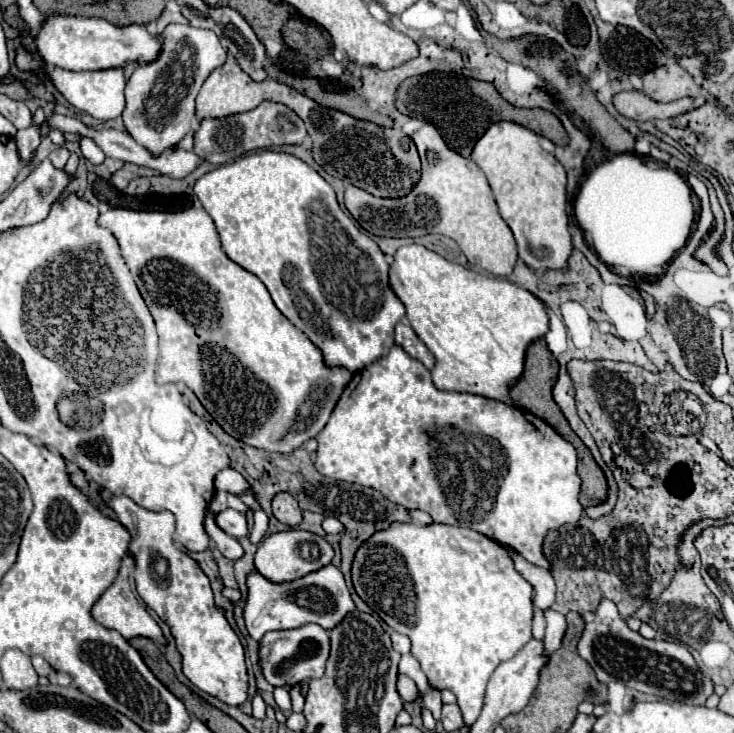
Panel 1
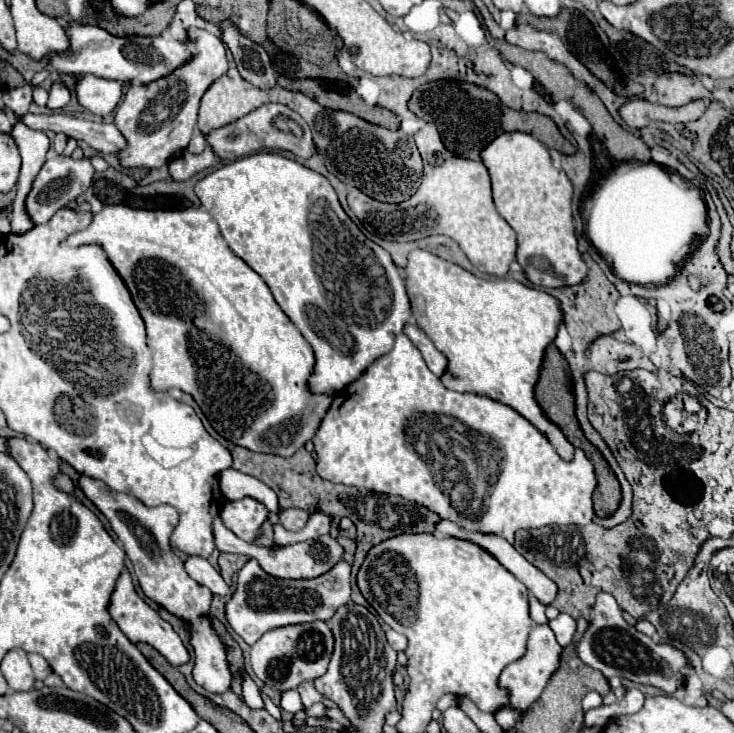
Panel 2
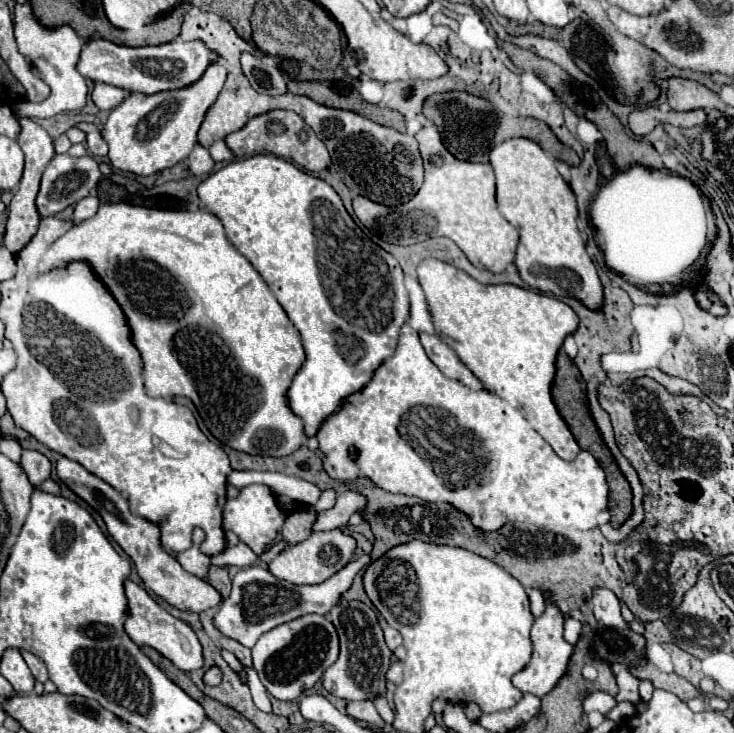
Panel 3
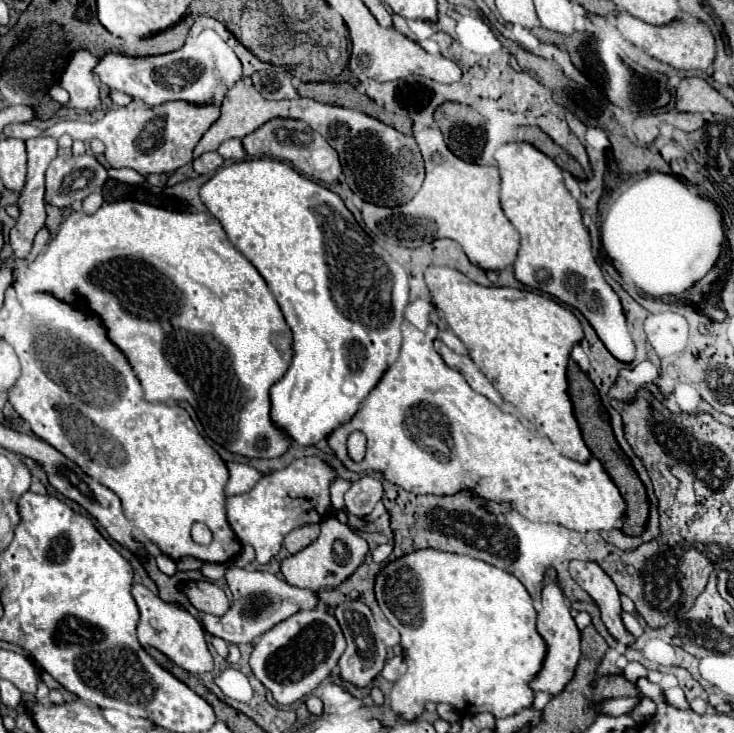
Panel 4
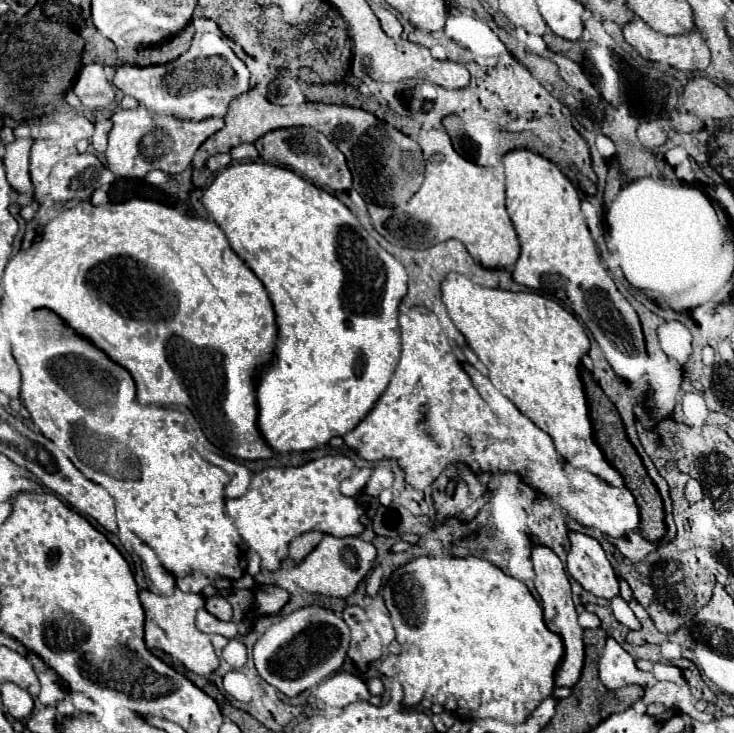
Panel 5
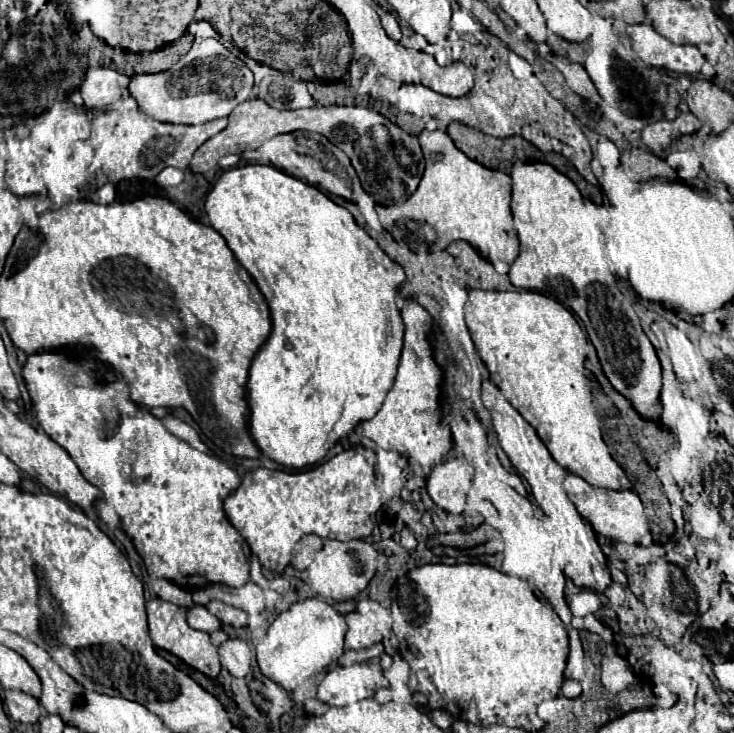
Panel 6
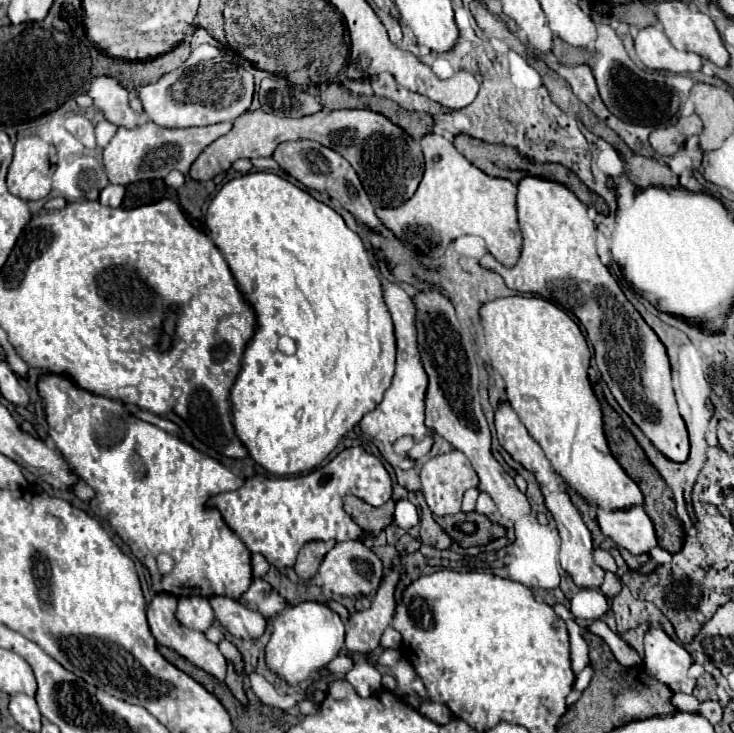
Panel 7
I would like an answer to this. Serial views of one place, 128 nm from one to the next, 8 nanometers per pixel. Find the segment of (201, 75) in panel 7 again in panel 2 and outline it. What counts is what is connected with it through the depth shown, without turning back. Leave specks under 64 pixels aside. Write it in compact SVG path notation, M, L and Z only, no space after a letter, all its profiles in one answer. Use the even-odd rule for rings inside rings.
M68 24L66 28L68 28L68 38L70 38L72 48L64 52L64 56L52 56L44 74L58 70L62 74L76 74L76 76L92 74L98 78L108 78L108 80L118 80L118 82L150 84L154 80L170 76L174 70L190 62L194 56L184 42L178 42L170 36L118 38L96 26Z

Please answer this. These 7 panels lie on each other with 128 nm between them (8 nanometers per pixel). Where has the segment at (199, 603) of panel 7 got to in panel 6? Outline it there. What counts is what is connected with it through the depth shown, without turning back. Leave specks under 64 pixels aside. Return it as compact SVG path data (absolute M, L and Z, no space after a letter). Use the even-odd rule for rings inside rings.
M192 606L186 612L186 622L192 630L200 630L200 632L206 632L206 634L212 634L220 628L218 620L204 606Z

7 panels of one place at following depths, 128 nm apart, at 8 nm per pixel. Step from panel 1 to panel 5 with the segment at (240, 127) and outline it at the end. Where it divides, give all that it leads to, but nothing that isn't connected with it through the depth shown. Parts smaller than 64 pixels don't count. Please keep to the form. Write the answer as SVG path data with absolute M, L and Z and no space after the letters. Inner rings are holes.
M292 126L292 128L274 128L272 132L264 134L260 140L254 142L258 156L266 162L280 162L292 170L296 170L300 176L308 178L316 186L324 186L330 190L350 190L350 170L346 166L344 154L332 146L328 138L322 136L322 132L308 128L308 126Z

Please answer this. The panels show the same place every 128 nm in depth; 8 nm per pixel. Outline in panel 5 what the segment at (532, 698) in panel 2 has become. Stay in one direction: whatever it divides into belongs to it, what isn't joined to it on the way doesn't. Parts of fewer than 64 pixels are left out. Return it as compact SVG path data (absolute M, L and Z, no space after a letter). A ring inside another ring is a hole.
M538 546L534 550L532 562L534 562L534 570L536 570L534 586L536 586L536 592L540 594L544 622L546 622L546 626L552 632L556 632L562 638L562 644L564 644L564 656L562 656L562 660L560 660L560 664L556 668L556 686L568 686L568 688L572 688L578 682L580 670L584 666L585 645L582 635L583 629L578 624L578 612L576 612L576 606L574 606L572 596L570 596L570 580L566 576L566 570L564 570L560 558L550 548Z

